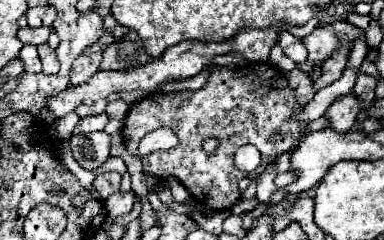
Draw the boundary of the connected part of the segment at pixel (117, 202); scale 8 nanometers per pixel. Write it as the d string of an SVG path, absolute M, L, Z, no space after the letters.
M113 193L107 201L105 201L105 209L109 217L119 217L119 215L127 215L133 209L133 193Z

